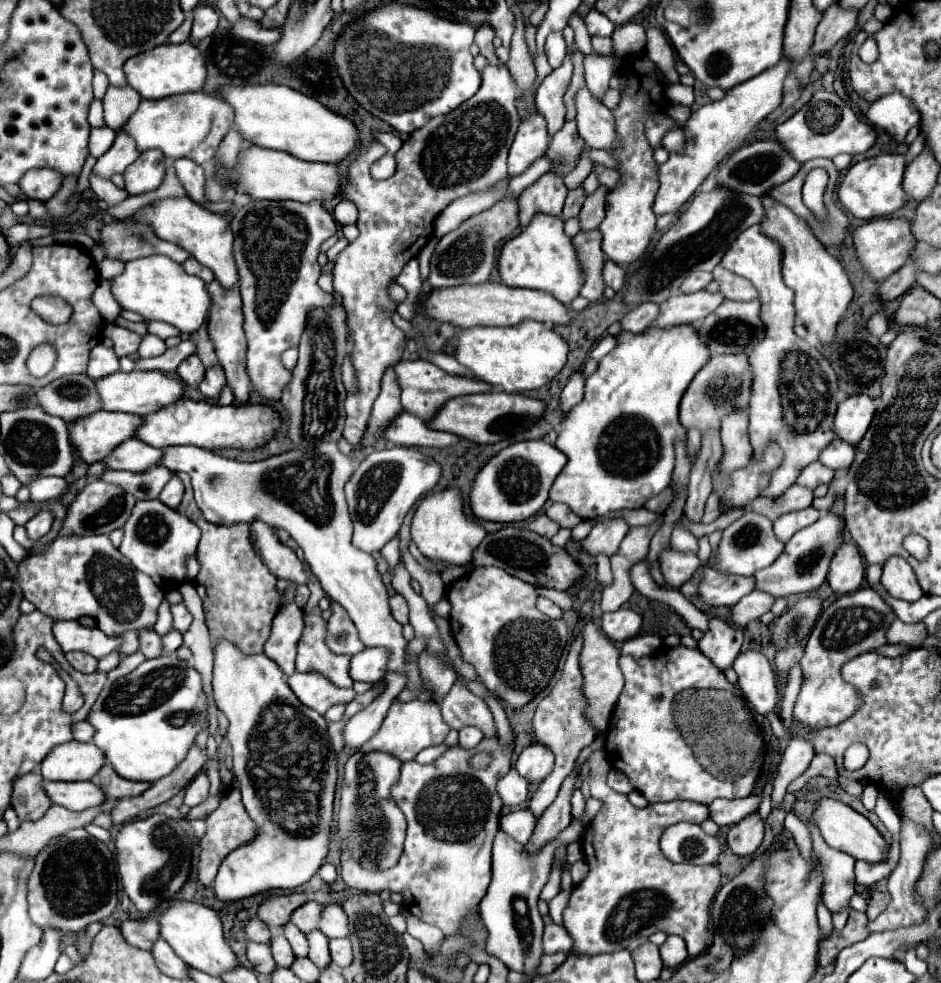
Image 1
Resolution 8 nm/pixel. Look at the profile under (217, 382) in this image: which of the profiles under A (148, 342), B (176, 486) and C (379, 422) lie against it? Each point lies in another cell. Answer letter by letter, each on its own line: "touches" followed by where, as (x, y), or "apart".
A: apart
B: apart
C: apart

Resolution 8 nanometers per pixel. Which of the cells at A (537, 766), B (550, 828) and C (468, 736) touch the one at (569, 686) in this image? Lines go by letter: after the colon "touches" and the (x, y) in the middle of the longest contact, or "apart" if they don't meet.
A: touches (554, 760)
B: touches (556, 795)
C: apart

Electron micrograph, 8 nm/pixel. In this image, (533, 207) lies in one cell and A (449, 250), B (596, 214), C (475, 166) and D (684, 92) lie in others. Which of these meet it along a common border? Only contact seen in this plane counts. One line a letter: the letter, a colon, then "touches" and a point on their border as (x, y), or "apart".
A: touches (518, 213)
B: apart
C: apart
D: apart

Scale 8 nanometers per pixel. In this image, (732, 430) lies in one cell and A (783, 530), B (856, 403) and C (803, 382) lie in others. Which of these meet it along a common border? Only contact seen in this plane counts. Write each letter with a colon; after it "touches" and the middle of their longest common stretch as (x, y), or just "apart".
A: apart
B: apart
C: touches (748, 432)

